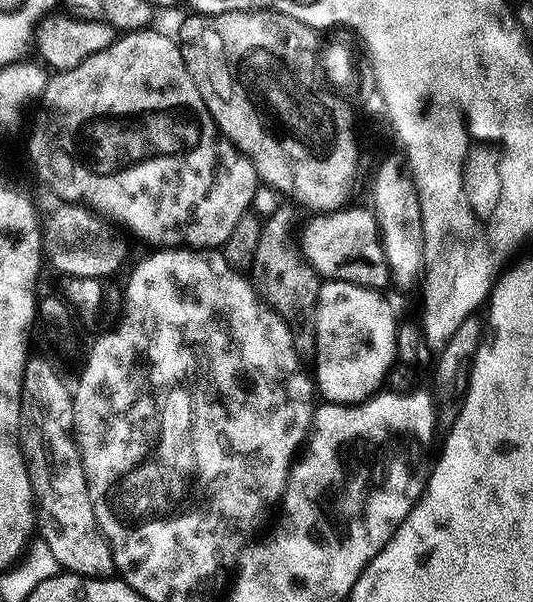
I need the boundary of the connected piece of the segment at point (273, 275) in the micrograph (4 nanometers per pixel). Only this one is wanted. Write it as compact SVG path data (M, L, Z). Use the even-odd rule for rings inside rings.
M277 208L269 216L269 221L259 228L258 249L254 251L251 276L255 281L258 296L275 312L281 315L283 322L289 324L294 346L302 361L312 361L317 352L315 342L315 318L317 312L317 295L323 280L305 260L298 241L294 239L293 223L297 216L289 208Z

